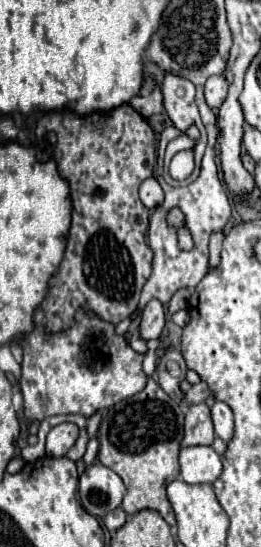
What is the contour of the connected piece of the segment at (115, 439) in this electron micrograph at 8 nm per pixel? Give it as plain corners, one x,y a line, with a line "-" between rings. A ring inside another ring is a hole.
149,378
145,390
135,394
113,408
101,414
101,426
97,432
99,438
99,462
117,472
125,486
127,494
123,498
123,510
135,514
139,510
157,510
169,526
175,526
175,514
167,500
165,488
169,482
179,478
179,450
183,440
183,422
185,414
181,404
169,398
163,388

